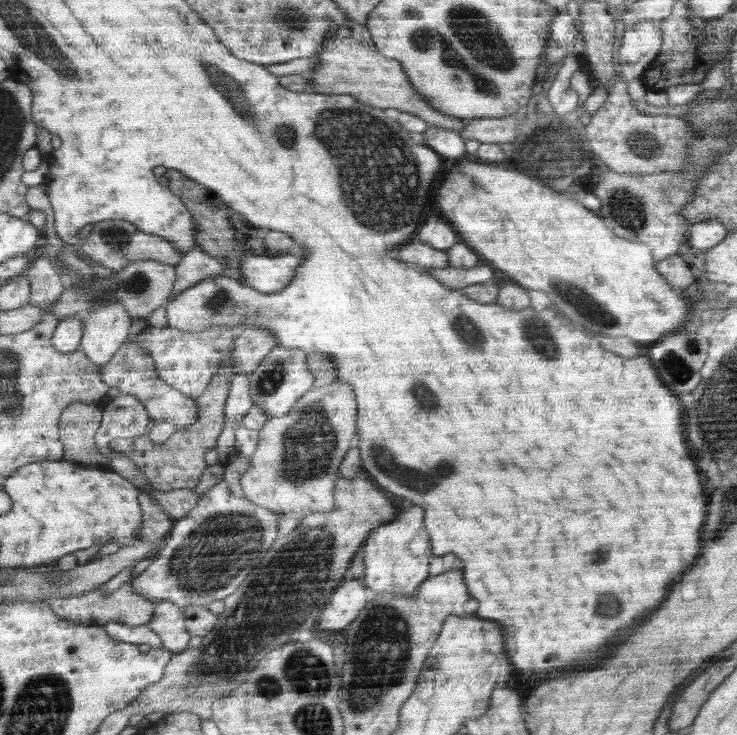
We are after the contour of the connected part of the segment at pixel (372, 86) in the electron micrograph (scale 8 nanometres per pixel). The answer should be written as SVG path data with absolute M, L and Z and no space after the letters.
M348 20L339 25L333 33L328 34L323 40L324 46L318 51L317 66L309 75L308 86L314 88L314 93L324 94L348 94L354 96L358 102L370 104L378 109L387 110L395 108L401 112L412 114L424 119L428 125L456 130L466 127L467 120L456 116L444 116L432 104L422 98L422 94L416 92L416 88L410 84L403 66L396 60L391 60L383 55L372 41L370 30L364 23Z

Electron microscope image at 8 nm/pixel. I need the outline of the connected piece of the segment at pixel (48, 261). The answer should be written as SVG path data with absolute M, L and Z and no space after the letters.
M42 255L28 271L32 290L31 304L40 308L54 308L54 304L68 289L50 256Z

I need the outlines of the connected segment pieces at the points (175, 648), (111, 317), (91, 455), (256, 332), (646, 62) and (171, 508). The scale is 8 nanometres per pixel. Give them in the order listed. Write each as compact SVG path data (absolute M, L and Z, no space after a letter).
M170 600L156 602L155 618L150 626L161 636L166 649L173 653L186 650L191 642L184 622L182 609L174 602Z
M122 301L92 307L92 313L84 318L82 350L97 365L108 365L127 344L135 321Z
M105 400L96 404L74 402L64 411L60 430L63 460L88 467L98 467L102 463L112 467L97 442L99 430L103 427L105 406Z
M256 325L244 326L237 332L232 346L235 368L240 369L240 374L250 376L277 343L278 339L272 329Z
M647 20L622 32L624 36L622 36L622 45L618 50L618 64L616 64L618 80L628 82L639 78L656 58L662 46L659 24L660 21Z
M151 482L146 486L145 490L159 504L162 504L166 508L166 511L172 516L173 520L185 518L194 509L194 506L199 503L201 498L194 489L189 490L188 488L176 489L171 492L161 492L155 490L151 486Z

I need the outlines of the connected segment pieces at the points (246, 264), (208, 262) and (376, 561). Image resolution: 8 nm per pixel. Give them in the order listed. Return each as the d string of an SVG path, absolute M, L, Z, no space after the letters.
M288 252L279 256L254 253L248 258L242 258L240 271L244 284L249 288L261 294L274 294L284 291L293 282L294 272L302 262L304 257L293 256Z
M192 248L175 266L175 286L172 297L210 277L228 274L224 258L212 258L202 248Z
M412 506L395 516L396 518L372 531L364 544L364 574L362 581L373 594L398 593L412 595L431 573L431 560L434 558L425 528L424 508Z

